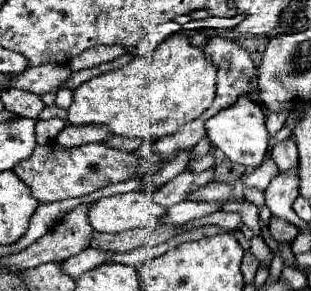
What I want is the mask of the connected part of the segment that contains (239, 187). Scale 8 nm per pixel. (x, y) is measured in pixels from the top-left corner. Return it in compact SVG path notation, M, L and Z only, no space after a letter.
M266 159L260 167L256 167L252 173L240 177L240 179L234 183L234 187L232 187L232 197L230 197L228 201L242 201L242 199L244 199L244 191L250 189L250 187L264 191L264 189L270 185L270 181L272 181L272 177L274 177L276 173L278 173L276 163L274 163L272 159Z

